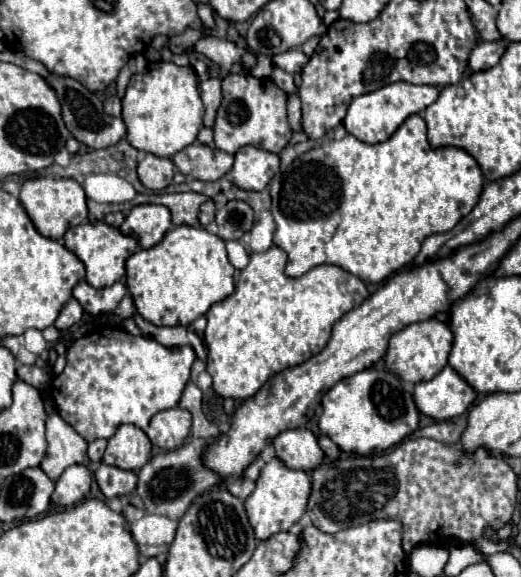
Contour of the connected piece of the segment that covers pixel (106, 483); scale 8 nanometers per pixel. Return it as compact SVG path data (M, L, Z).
M101 462L101 466L95 470L95 480L97 480L101 492L105 494L105 498L115 498L115 496L129 494L137 486L135 472L121 470L121 468L109 466L105 462Z

